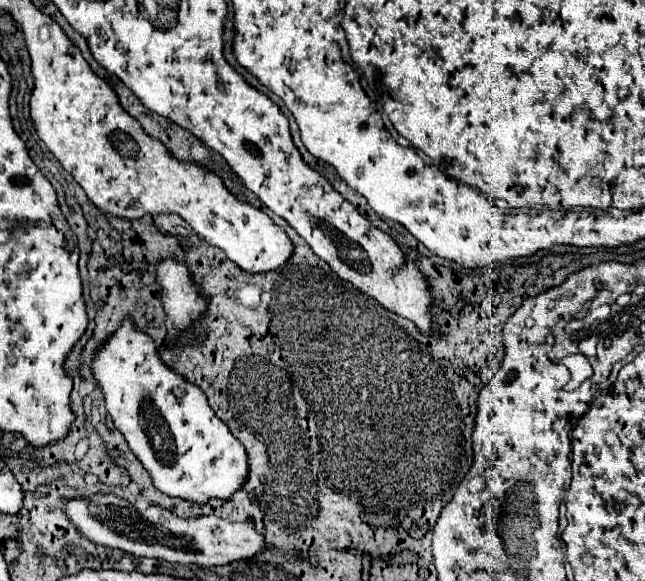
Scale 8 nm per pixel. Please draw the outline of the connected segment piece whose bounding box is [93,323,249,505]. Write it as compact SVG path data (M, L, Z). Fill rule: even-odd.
M123 323L123 327L97 351L93 373L103 389L107 411L113 417L115 427L123 433L129 449L149 471L153 485L161 493L205 505L211 499L231 499L231 495L247 483L249 461L245 447L229 433L227 425L217 419L199 387L191 387L191 383L179 379L175 371L165 367L165 363L155 353L155 343L147 339L147 335L139 335L131 323Z

